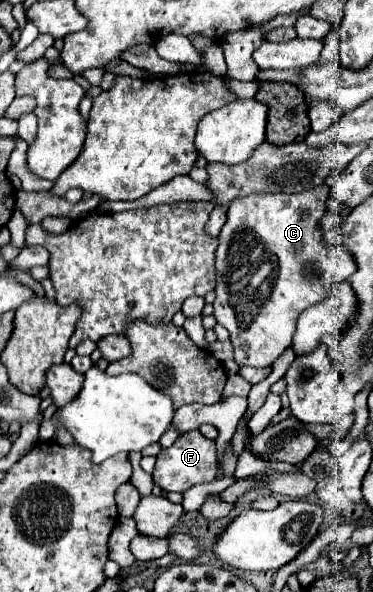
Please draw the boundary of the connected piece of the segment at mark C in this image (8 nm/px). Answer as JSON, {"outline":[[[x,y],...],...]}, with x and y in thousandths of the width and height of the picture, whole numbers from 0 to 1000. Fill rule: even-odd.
{"outline":[[[863,311],[863,314],[842,314],[842,318],[831,318],[820,324],[799,324],[799,328],[724,328],[718,324],[718,328],[670,328],[670,331],[622,338],[622,345],[611,351],[611,375],[590,389],[590,412],[584,412],[584,422],[579,422],[584,483],[579,483],[579,507],[574,507],[574,537],[584,541],[584,547],[595,547],[617,561],[617,578],[627,584],[627,608],[633,608],[638,618],[686,618],[686,622],[724,618],[777,584],[788,557],[794,557],[794,537],[820,520],[863,510],[879,500],[879,493],[890,490],[895,480],[917,476],[917,473],[933,473],[933,466],[954,459],[954,443],[949,443],[944,429],[933,429],[917,416],[869,416],[863,412],[863,395],[869,392],[853,389],[853,375],[858,375],[869,355],[879,351],[874,348],[879,331],[885,331],[885,321],[879,321],[874,311]]]}

